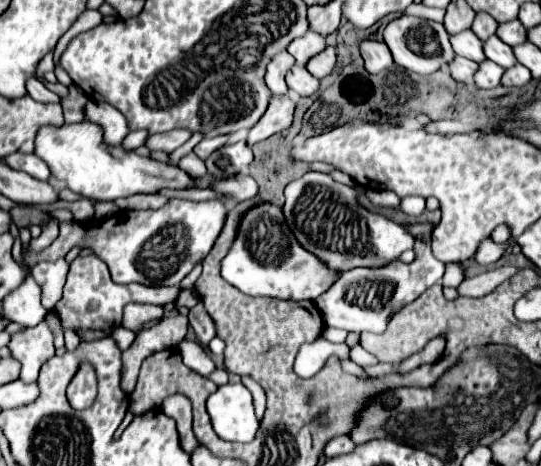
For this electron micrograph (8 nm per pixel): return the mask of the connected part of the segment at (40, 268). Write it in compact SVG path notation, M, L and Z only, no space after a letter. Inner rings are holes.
M65 257L57 259L57 261L39 261L35 267L31 267L35 281L43 289L41 301L43 301L45 309L51 311L55 307L55 303L61 299L65 279L67 279L67 271L69 271L69 263Z

